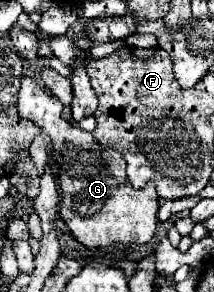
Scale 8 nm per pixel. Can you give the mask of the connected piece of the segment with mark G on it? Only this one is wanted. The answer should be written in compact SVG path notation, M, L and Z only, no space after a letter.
M21 78L17 110L21 118L35 122L51 138L61 192L59 212L65 214L69 230L81 244L87 248L105 248L117 242L147 244L153 238L159 222L157 190L153 184L133 188L127 178L127 164L117 150L105 148L91 132L67 122L61 116L61 102L33 78Z

